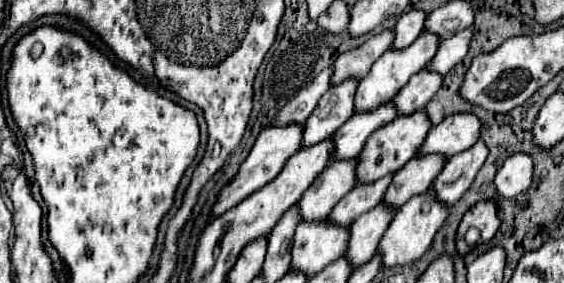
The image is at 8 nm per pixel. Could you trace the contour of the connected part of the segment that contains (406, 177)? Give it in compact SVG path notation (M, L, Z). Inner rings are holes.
M428 154L422 158L412 158L402 166L402 170L394 172L392 184L384 194L384 206L398 210L404 206L412 196L426 192L432 186L432 180L444 166L444 158L438 154Z

